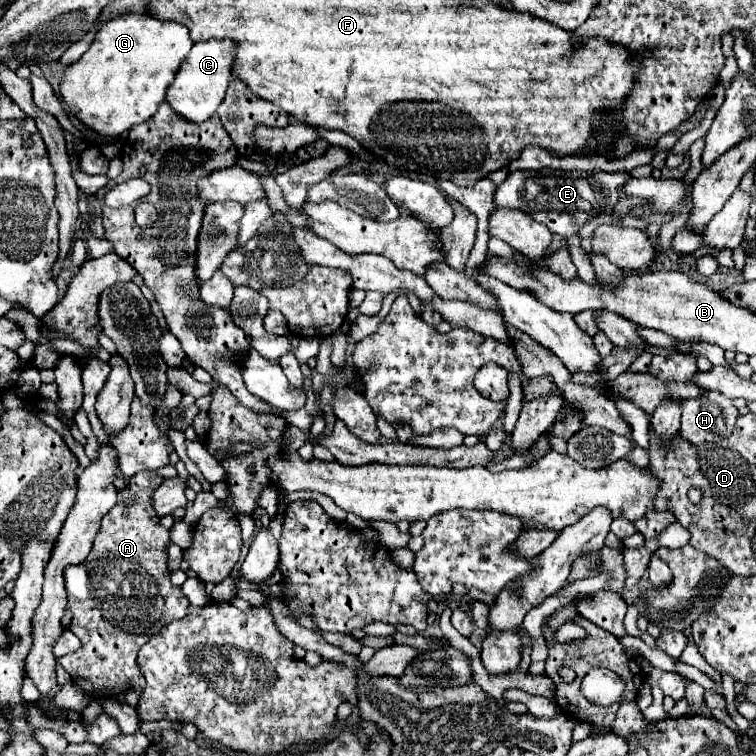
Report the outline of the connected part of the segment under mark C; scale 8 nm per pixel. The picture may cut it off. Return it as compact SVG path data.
M208 40L194 44L188 56L182 60L178 74L170 84L170 90L166 92L166 102L170 104L170 108L180 118L194 124L208 120L216 112L226 94L228 82L232 78L230 66L234 62L234 54L236 54L236 44L230 40Z

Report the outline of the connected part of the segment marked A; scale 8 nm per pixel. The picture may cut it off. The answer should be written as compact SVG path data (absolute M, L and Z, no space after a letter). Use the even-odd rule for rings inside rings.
M138 472L130 478L126 490L118 492L118 504L102 518L100 532L86 562L64 570L68 610L72 612L70 630L82 640L82 648L57 659L84 694L104 700L144 686L138 670L138 650L162 626L188 614L188 598L170 582L166 566L170 534L160 526L152 508L152 494L164 482L152 472ZM132 500L132 504L124 504Z

